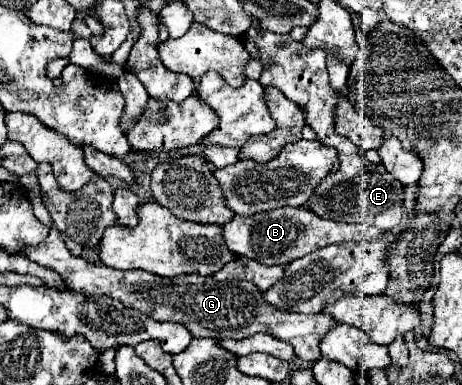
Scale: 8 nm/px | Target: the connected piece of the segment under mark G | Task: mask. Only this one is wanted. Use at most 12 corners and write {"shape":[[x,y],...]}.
{"shape":[[60,232],[24,248],[70,290],[100,292],[192,338],[292,344],[320,358],[330,314],[276,312],[248,282],[88,264]]}

